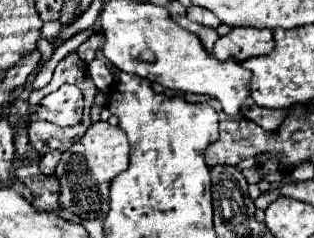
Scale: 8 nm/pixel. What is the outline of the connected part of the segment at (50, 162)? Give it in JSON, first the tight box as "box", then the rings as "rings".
{"box":[39,150,61,174],"rings":[[[53,150],[53,152],[45,154],[45,156],[39,160],[39,168],[43,170],[43,174],[53,174],[59,158],[61,158],[61,152],[59,152],[59,150]]]}

